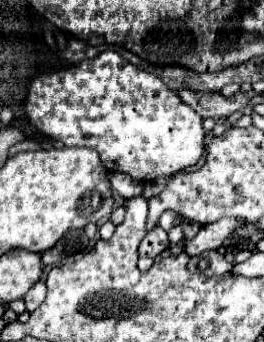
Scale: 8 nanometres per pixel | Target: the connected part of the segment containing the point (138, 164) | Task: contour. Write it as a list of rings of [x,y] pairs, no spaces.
[[[105,50],[101,52],[97,58],[93,60],[83,60],[79,64],[73,64],[65,70],[59,70],[59,72],[51,72],[51,74],[39,74],[31,80],[29,84],[29,92],[27,92],[27,102],[25,102],[25,114],[29,118],[29,122],[39,130],[43,132],[45,136],[53,138],[53,140],[59,140],[63,142],[65,146],[87,146],[87,148],[93,148],[99,152],[101,156],[101,162],[105,164],[105,168],[109,172],[123,172],[123,174],[129,174],[133,180],[139,180],[139,182],[151,182],[155,178],[161,178],[161,176],[173,176],[175,172],[181,172],[189,166],[195,166],[205,150],[205,144],[203,144],[203,138],[205,138],[205,130],[203,130],[203,118],[197,116],[197,112],[193,108],[189,108],[187,104],[181,102],[181,98],[175,94],[175,90],[171,90],[161,78],[157,78],[155,74],[127,62],[123,56],[119,56],[115,50]]]

